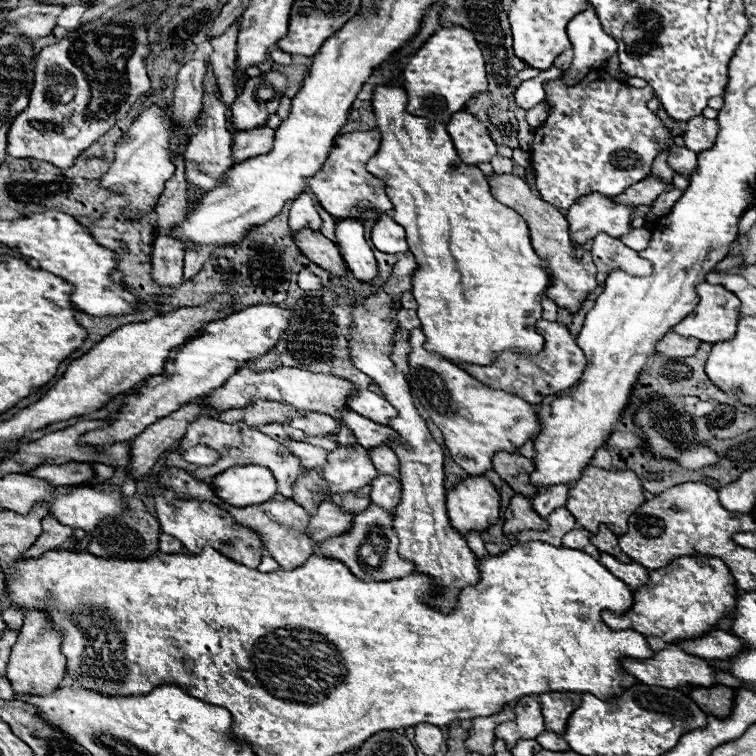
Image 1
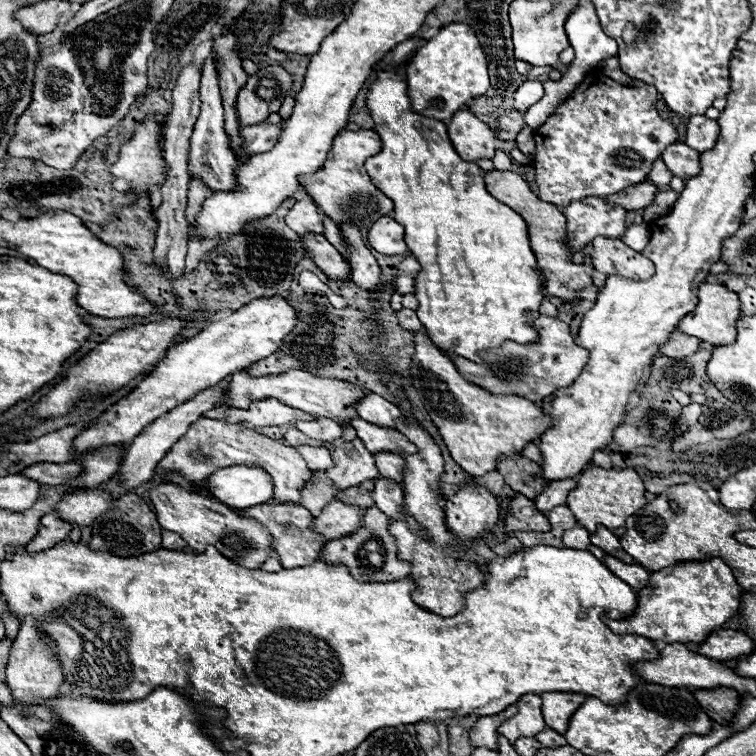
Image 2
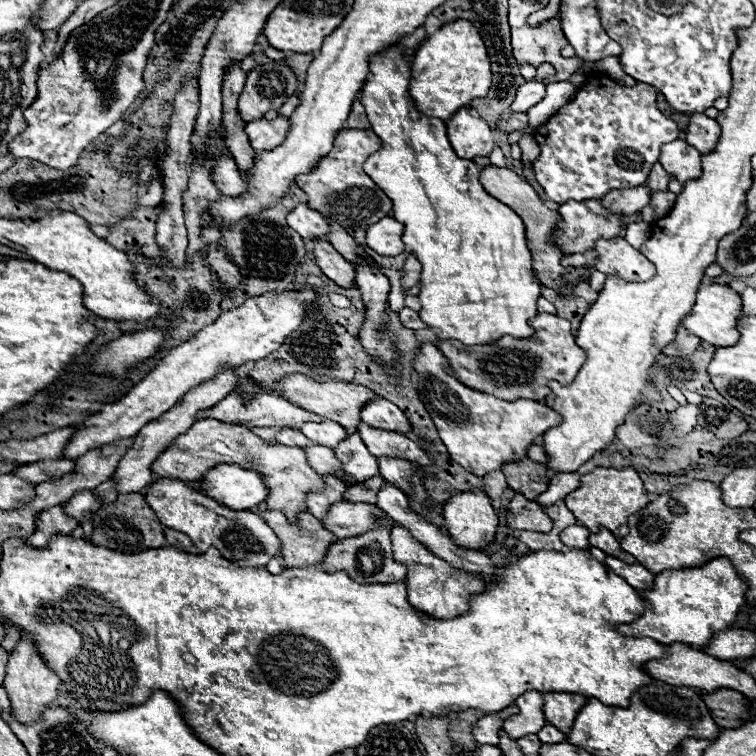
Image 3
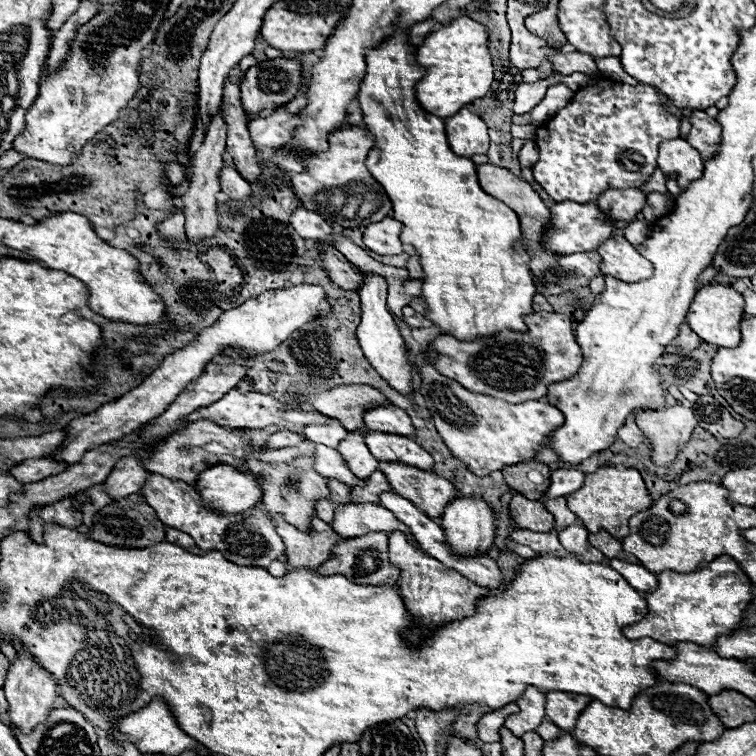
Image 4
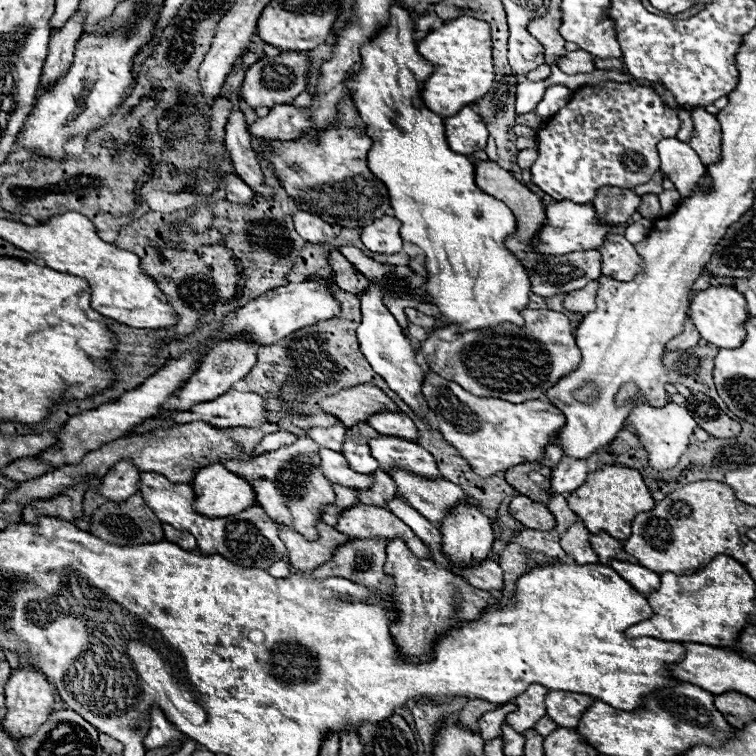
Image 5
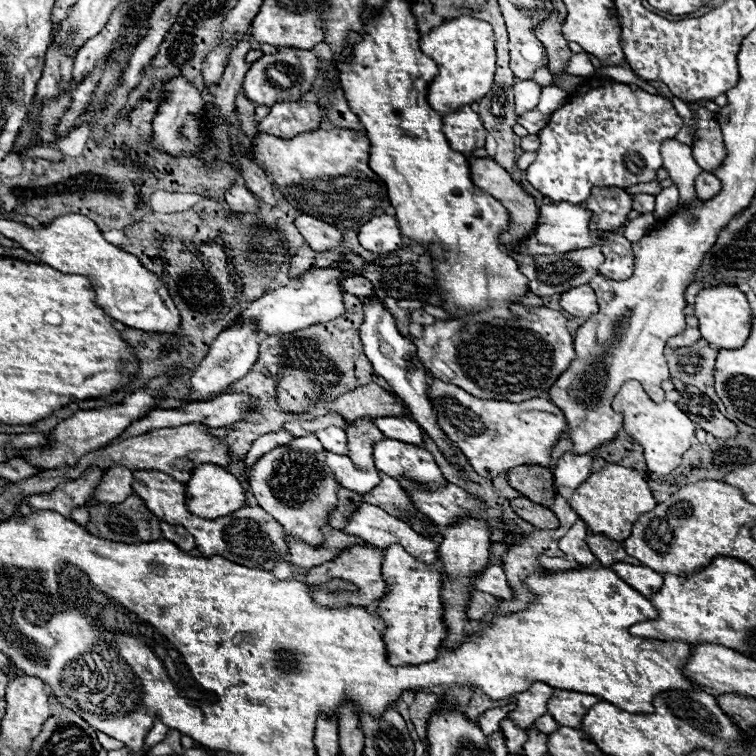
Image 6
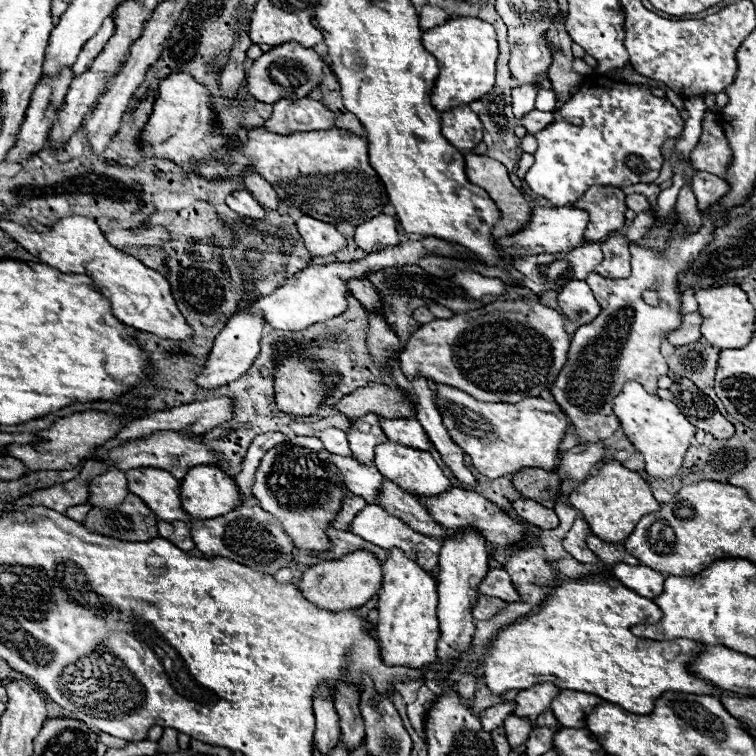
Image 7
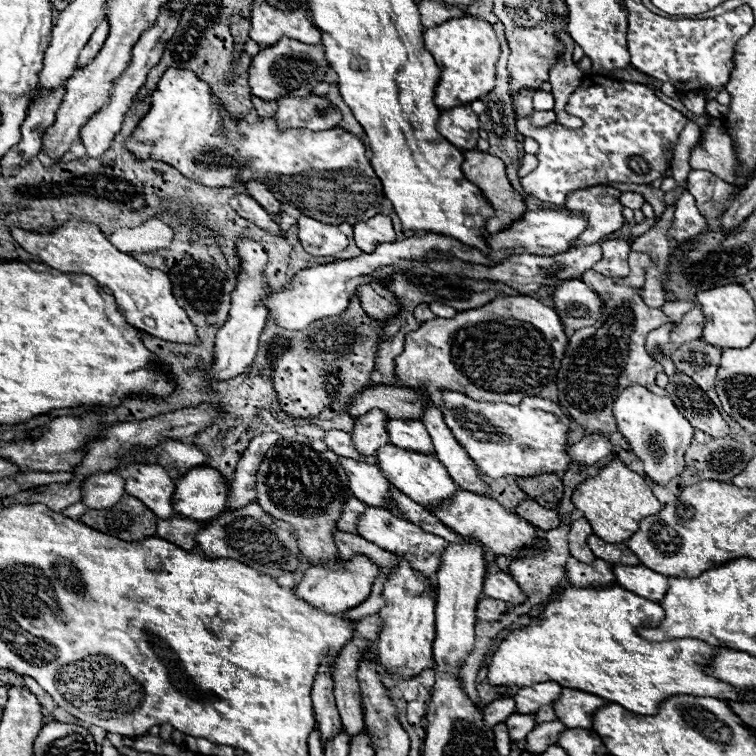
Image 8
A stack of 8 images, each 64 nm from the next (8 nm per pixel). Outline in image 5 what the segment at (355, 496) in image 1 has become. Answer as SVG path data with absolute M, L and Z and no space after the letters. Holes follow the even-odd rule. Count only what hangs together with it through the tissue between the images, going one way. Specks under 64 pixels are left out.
M376 470L372 476L374 476L374 484L368 490L358 492L358 502L374 504L374 506L386 506L388 498L398 496L394 480L382 470Z

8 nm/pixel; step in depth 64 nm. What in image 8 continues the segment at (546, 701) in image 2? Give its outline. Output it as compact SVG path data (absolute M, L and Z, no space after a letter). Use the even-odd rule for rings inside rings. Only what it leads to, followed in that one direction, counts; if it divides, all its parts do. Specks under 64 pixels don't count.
M562 690L560 698L554 700L554 712L566 728L590 728L592 714L602 708L606 700L590 696L588 692L570 692Z

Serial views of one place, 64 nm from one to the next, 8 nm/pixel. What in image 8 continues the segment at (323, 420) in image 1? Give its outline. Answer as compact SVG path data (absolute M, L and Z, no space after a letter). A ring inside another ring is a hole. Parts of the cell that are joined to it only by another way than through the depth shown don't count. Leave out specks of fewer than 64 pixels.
M328 430L326 436L324 436L324 442L326 442L326 446L328 446L334 454L338 454L338 456L352 458L352 460L360 460L360 462L376 462L376 456L364 458L362 454L358 454L358 452L354 450L354 444L352 444L348 432L342 432L342 430Z

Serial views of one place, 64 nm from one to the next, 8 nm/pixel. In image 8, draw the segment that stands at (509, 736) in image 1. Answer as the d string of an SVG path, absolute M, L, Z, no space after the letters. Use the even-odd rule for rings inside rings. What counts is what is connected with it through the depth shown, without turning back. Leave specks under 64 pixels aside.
M534 684L530 688L520 688L514 696L518 714L536 714L542 706L552 704L562 692L560 684Z

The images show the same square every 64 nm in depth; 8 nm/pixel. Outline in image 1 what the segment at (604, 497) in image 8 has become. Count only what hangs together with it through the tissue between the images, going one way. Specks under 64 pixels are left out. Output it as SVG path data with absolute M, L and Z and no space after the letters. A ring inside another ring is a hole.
M586 466L582 470L580 480L568 492L566 508L576 518L576 524L580 524L588 532L596 534L598 532L598 526L600 524L606 524L614 534L622 536L628 530L628 526L626 526L628 516L638 506L642 506L644 502L646 500L642 496L642 484L640 484L638 476L632 470L612 472L612 470L602 470L602 468L596 468L596 466Z

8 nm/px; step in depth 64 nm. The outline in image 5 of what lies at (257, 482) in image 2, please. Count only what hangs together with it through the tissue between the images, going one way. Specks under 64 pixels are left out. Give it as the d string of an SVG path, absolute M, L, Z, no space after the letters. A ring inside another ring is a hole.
M210 464L198 470L192 488L196 492L194 508L210 518L232 516L256 504L252 484L222 464Z

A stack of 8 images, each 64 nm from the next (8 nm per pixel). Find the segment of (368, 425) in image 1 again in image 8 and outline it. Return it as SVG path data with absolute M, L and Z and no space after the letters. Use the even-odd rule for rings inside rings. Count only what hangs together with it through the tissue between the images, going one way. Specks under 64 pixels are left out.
M386 444L386 446L378 448L376 456L378 456L378 466L388 476L390 484L394 484L398 490L402 490L406 496L410 496L414 502L426 506L428 510L450 500L456 492L454 480L432 454L418 454L418 452L410 452L410 450L402 450L398 446Z

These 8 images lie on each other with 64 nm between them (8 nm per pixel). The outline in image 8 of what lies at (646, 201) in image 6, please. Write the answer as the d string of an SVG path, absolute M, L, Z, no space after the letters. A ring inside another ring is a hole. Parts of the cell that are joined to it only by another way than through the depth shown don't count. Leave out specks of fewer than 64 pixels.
M624 192L620 196L620 202L626 206L626 208L632 208L632 210L640 210L642 204L644 204L644 198L640 194L634 194L634 192Z

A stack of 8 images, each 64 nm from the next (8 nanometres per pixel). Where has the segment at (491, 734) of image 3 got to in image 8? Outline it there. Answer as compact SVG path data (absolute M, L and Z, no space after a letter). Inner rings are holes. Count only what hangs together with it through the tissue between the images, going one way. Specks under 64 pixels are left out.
M500 698L500 700L494 700L492 704L488 704L484 710L482 710L482 716L484 716L484 724L488 728L494 728L496 724L504 722L510 714L514 714L516 710L516 704L512 698Z

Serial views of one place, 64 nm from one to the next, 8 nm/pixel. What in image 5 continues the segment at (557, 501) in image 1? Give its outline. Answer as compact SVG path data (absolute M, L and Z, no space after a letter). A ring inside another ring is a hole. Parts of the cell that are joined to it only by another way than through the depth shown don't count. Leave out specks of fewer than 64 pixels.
M564 456L558 462L558 466L552 470L552 494L574 492L586 482L586 476L588 476L586 460L574 460L574 458Z

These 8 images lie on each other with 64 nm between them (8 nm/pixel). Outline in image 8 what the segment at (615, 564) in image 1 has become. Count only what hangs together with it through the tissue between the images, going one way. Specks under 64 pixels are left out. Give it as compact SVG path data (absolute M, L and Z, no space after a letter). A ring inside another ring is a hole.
M614 566L614 576L616 576L616 582L638 594L638 596L644 596L648 600L662 600L662 596L666 594L668 590L668 578L646 568L646 566L636 566L636 568L628 568L628 566Z

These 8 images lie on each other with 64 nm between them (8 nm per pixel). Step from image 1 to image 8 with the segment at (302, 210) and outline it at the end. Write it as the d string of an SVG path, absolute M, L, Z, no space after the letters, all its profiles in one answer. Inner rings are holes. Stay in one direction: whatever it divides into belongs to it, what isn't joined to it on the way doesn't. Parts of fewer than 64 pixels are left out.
M306 216L298 218L298 238L312 256L336 256L348 246L348 238L336 226Z

